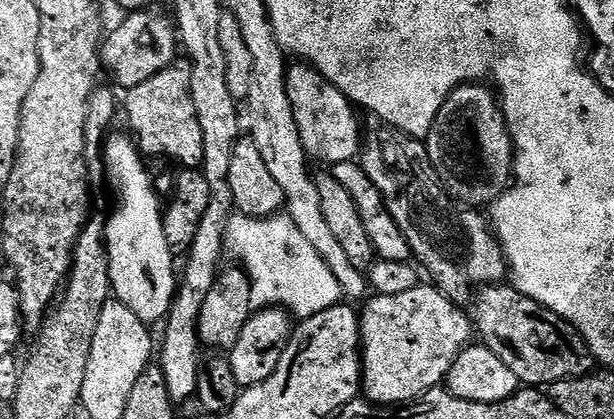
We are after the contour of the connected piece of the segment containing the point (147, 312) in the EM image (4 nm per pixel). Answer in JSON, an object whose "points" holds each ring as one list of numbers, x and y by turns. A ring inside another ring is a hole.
{"points":[[111,133,104,143,104,174,110,177,118,201,110,218,105,219,110,284,113,297,132,308,142,322,161,323,174,302,176,255,168,248,168,240,164,240,164,206,161,201,158,203,154,182,146,171,147,159,138,149,137,141,126,134]]}

